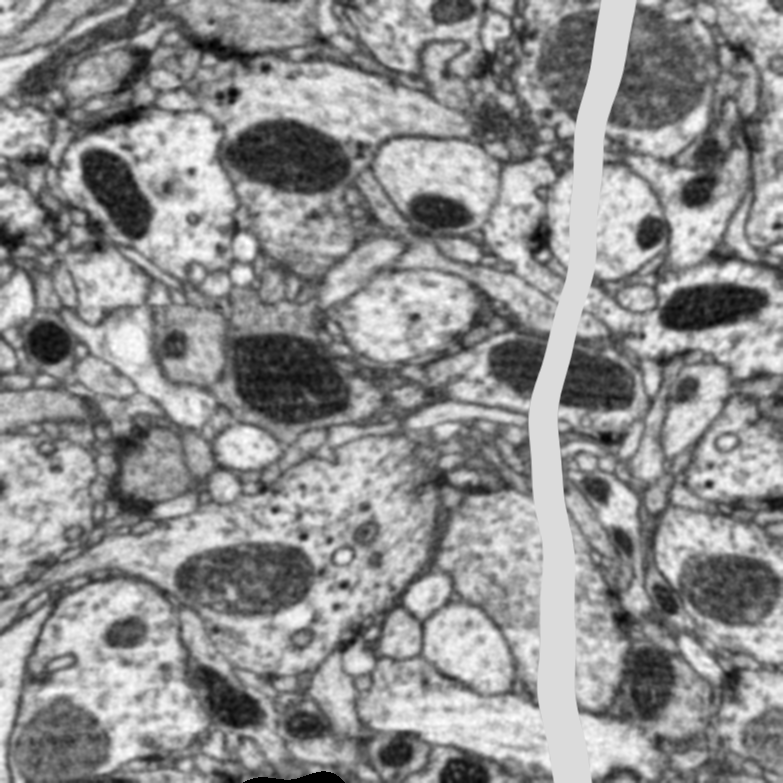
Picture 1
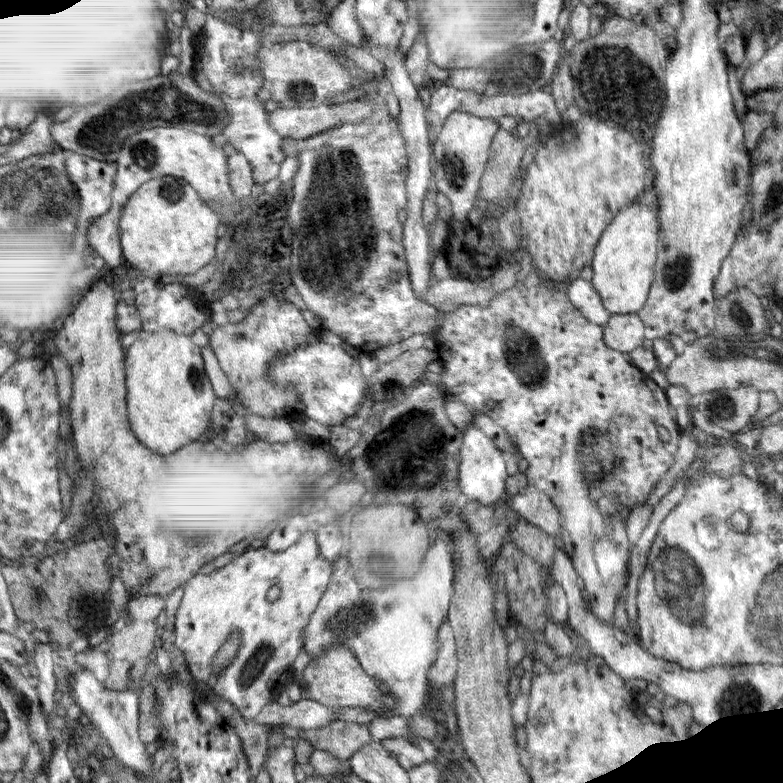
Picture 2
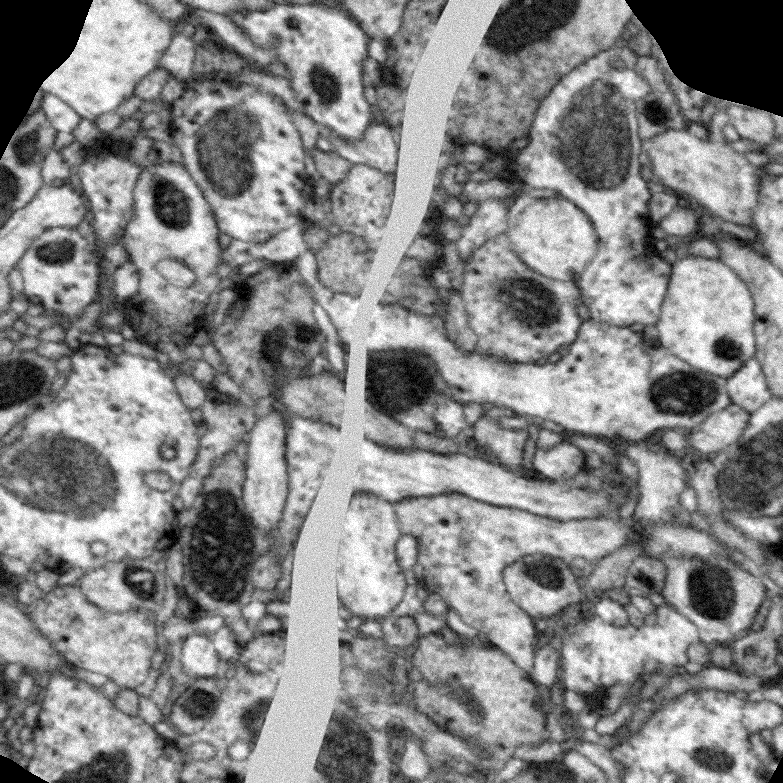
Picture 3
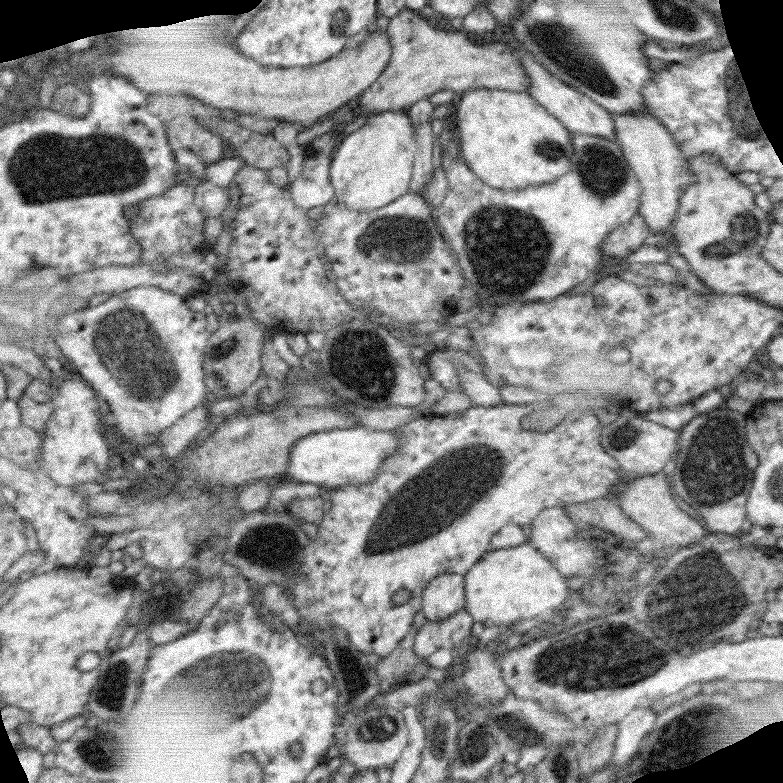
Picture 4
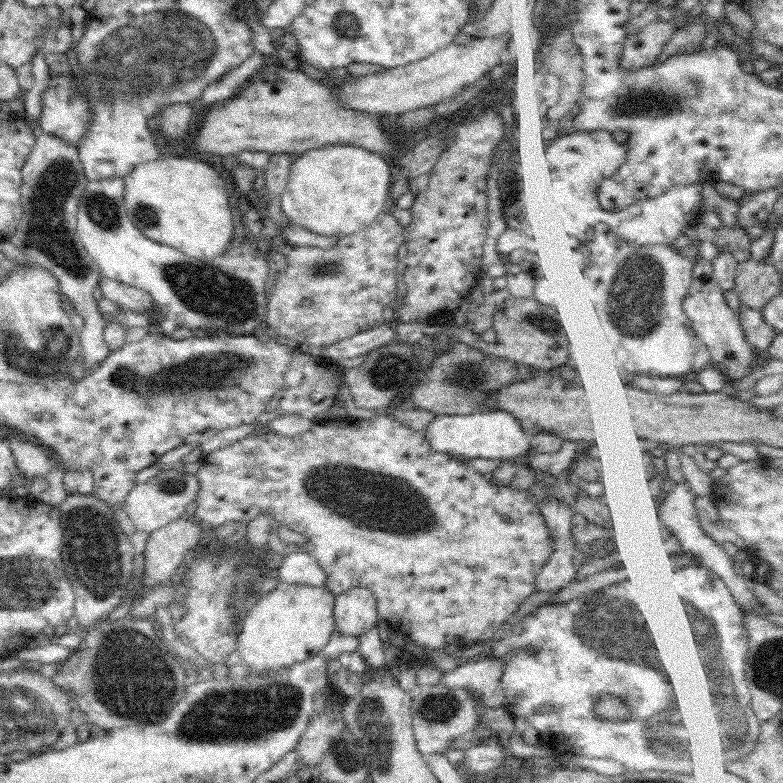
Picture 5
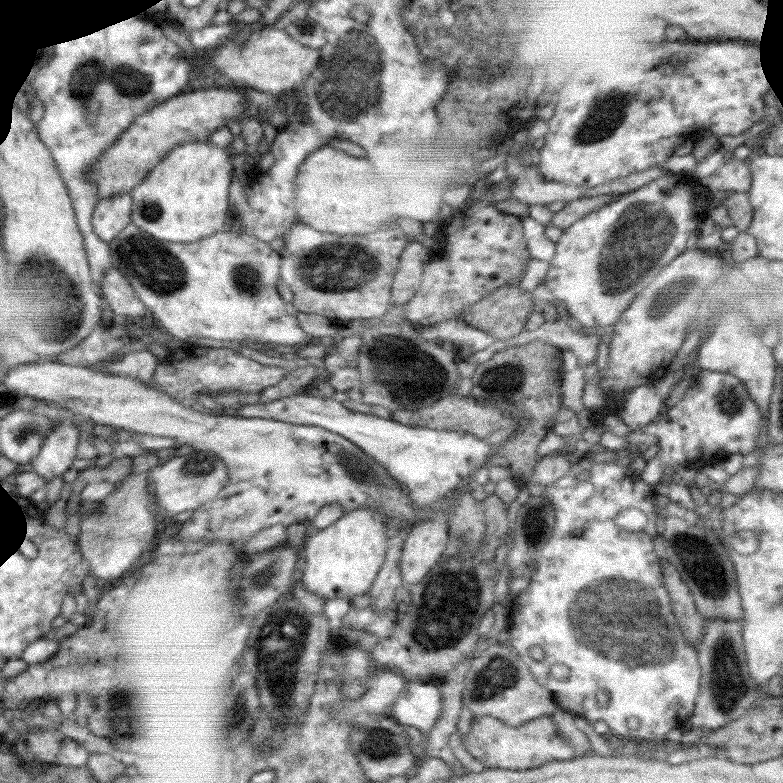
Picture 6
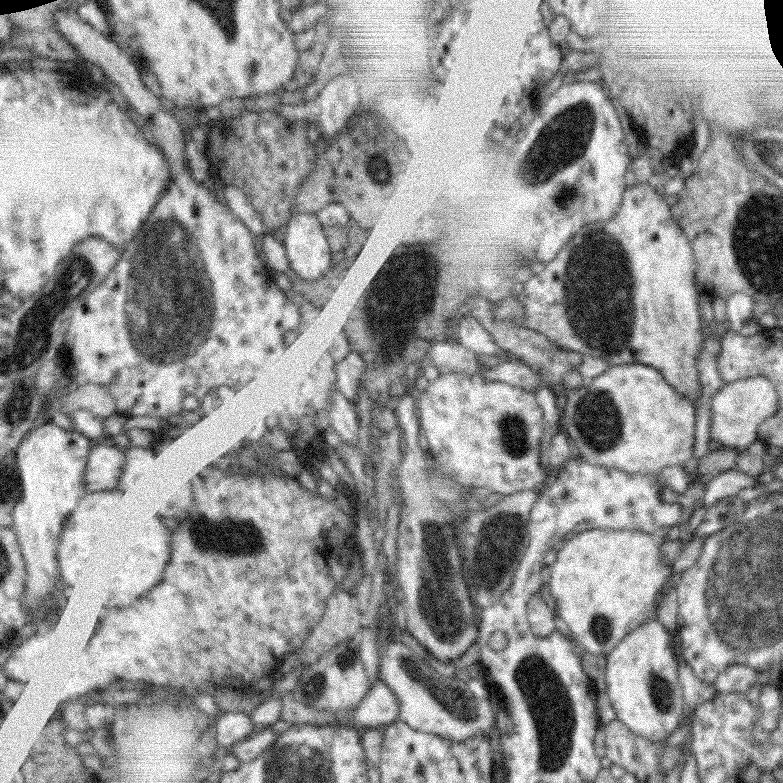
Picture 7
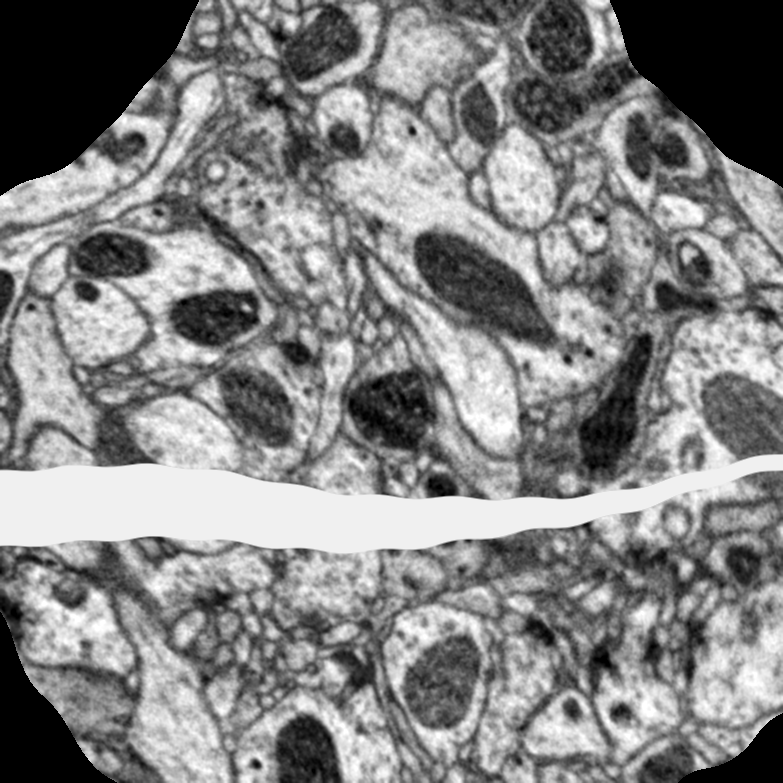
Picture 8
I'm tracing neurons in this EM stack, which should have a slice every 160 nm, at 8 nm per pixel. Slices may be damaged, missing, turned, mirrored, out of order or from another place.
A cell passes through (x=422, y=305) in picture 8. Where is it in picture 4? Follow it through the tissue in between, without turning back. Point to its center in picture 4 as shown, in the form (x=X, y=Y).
(x=330, y=459)

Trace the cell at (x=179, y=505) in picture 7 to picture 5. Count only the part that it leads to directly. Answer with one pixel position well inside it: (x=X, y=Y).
(x=299, y=568)

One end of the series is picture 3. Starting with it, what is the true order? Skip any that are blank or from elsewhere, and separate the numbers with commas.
3, 6, 8, 4, 5, 2, 1, 7

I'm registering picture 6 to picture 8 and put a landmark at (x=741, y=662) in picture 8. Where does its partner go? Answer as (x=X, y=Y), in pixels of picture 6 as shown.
(x=758, y=528)

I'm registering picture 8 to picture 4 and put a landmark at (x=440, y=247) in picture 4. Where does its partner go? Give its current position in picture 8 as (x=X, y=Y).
(x=241, y=362)

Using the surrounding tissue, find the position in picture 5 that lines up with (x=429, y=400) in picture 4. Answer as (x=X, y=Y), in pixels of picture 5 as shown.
(x=348, y=408)

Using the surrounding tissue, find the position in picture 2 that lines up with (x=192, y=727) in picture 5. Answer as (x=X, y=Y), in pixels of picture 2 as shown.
(x=680, y=146)

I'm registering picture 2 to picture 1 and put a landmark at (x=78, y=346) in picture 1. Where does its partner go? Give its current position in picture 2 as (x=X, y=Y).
(x=413, y=698)

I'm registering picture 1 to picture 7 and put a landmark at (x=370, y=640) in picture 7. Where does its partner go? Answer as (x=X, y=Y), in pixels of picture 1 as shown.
(x=596, y=468)

